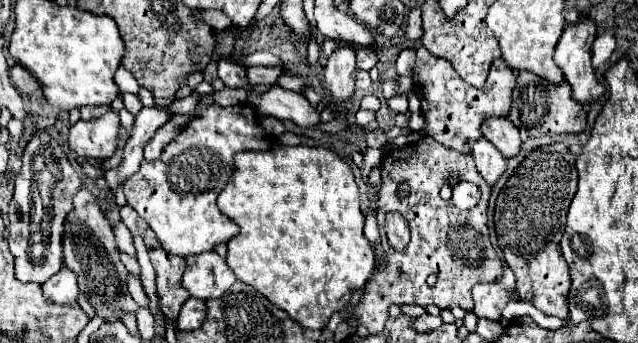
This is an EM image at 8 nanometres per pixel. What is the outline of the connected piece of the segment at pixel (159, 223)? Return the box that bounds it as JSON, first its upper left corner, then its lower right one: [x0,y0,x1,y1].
[123,103,271,257]

